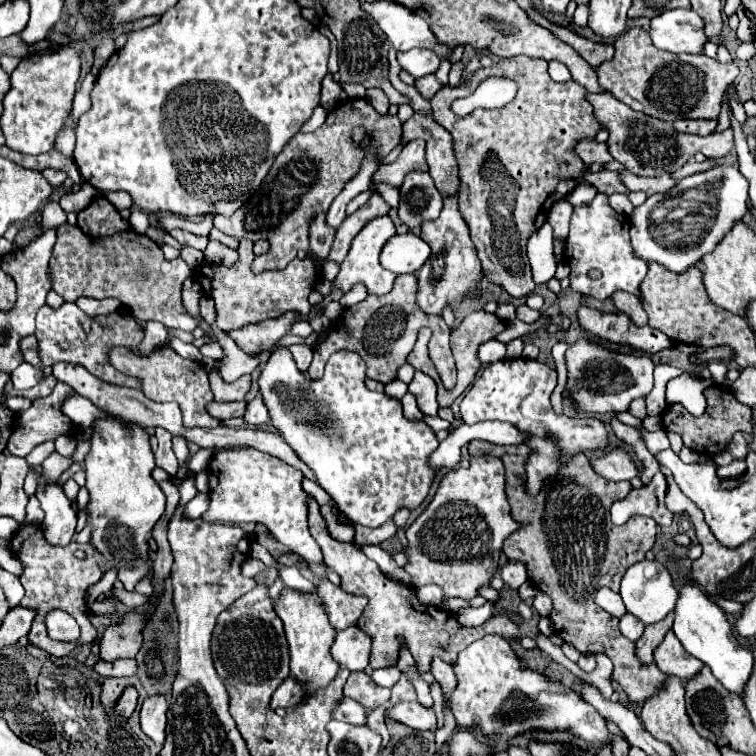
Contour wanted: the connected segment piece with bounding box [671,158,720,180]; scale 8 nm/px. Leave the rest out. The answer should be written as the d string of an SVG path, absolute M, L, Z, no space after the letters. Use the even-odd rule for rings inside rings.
M691 158L682 168L671 173L671 176L675 180L681 180L686 176L704 172L716 165L718 165L719 158L706 159L703 162L697 162L694 158Z

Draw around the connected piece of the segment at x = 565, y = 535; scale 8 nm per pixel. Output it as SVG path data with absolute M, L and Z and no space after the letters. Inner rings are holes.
M474 440L468 444L468 454L470 456L480 456L480 454L488 454L488 456L496 456L504 462L506 466L506 494L508 494L508 502L512 506L512 516L516 522L522 524L520 530L516 530L512 536L508 536L504 540L504 554L508 556L508 560L522 560L526 562L526 570L528 570L528 578L532 580L532 584L548 594L554 600L554 610L550 614L556 634L564 638L564 642L572 644L580 654L604 654L612 660L614 670L612 670L612 680L618 682L622 686L622 690L628 694L630 702L646 702L646 698L652 698L658 690L662 690L666 686L666 674L658 670L656 664L642 664L636 656L636 644L626 640L620 630L618 630L618 618L610 616L606 610L602 610L596 602L594 596L602 586L608 586L610 590L618 592L620 590L620 580L626 572L628 566L632 566L634 562L644 560L646 552L654 546L656 540L656 522L652 518L632 518L626 524L622 524L620 528L612 524L610 520L610 506L614 500L624 498L632 488L628 482L610 482L604 480L602 476L598 476L588 458L584 454L574 454L570 456L570 460L564 464L562 472L558 472L558 476L554 480L546 482L546 488L542 488L542 492L538 496L530 496L526 492L526 488L516 488L522 478L526 476L524 472L524 464L526 464L526 456L530 456L530 450L526 446L494 446L490 442L482 442L482 440ZM556 486L556 514L550 514L546 510L548 506L548 494L550 490Z

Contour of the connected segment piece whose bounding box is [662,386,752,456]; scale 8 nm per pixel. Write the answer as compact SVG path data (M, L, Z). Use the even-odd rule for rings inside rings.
M722 386L706 388L704 396L708 400L708 406L706 406L706 412L702 416L694 418L690 412L686 412L686 408L674 404L662 414L662 424L668 432L680 434L686 448L696 450L698 454L704 454L704 456L714 456L730 444L734 432L740 432L740 430L752 432L752 422L750 422L752 420L752 408L746 404L740 404L736 400L736 396L728 388L722 388Z

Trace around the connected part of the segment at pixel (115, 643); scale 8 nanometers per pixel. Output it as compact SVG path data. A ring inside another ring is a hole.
M130 612L126 614L122 624L106 628L106 632L100 638L100 658L102 660L134 658L142 646L144 624L146 624L144 614Z

